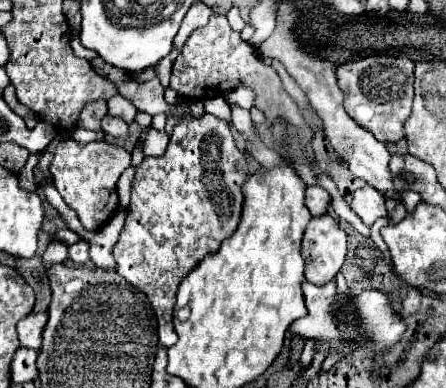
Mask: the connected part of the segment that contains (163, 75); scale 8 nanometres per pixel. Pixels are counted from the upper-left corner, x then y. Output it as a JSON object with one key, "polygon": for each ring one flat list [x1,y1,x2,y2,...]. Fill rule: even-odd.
{"polygon":[[175,47,173,49,173,53,169,55,169,57,165,57,159,65,155,65,155,73,157,73,157,79,161,81,161,85,167,89,167,85,169,85,169,77,171,77,171,69,173,69,173,63,175,63,175,59,177,59,177,55,179,55,181,51]]}

